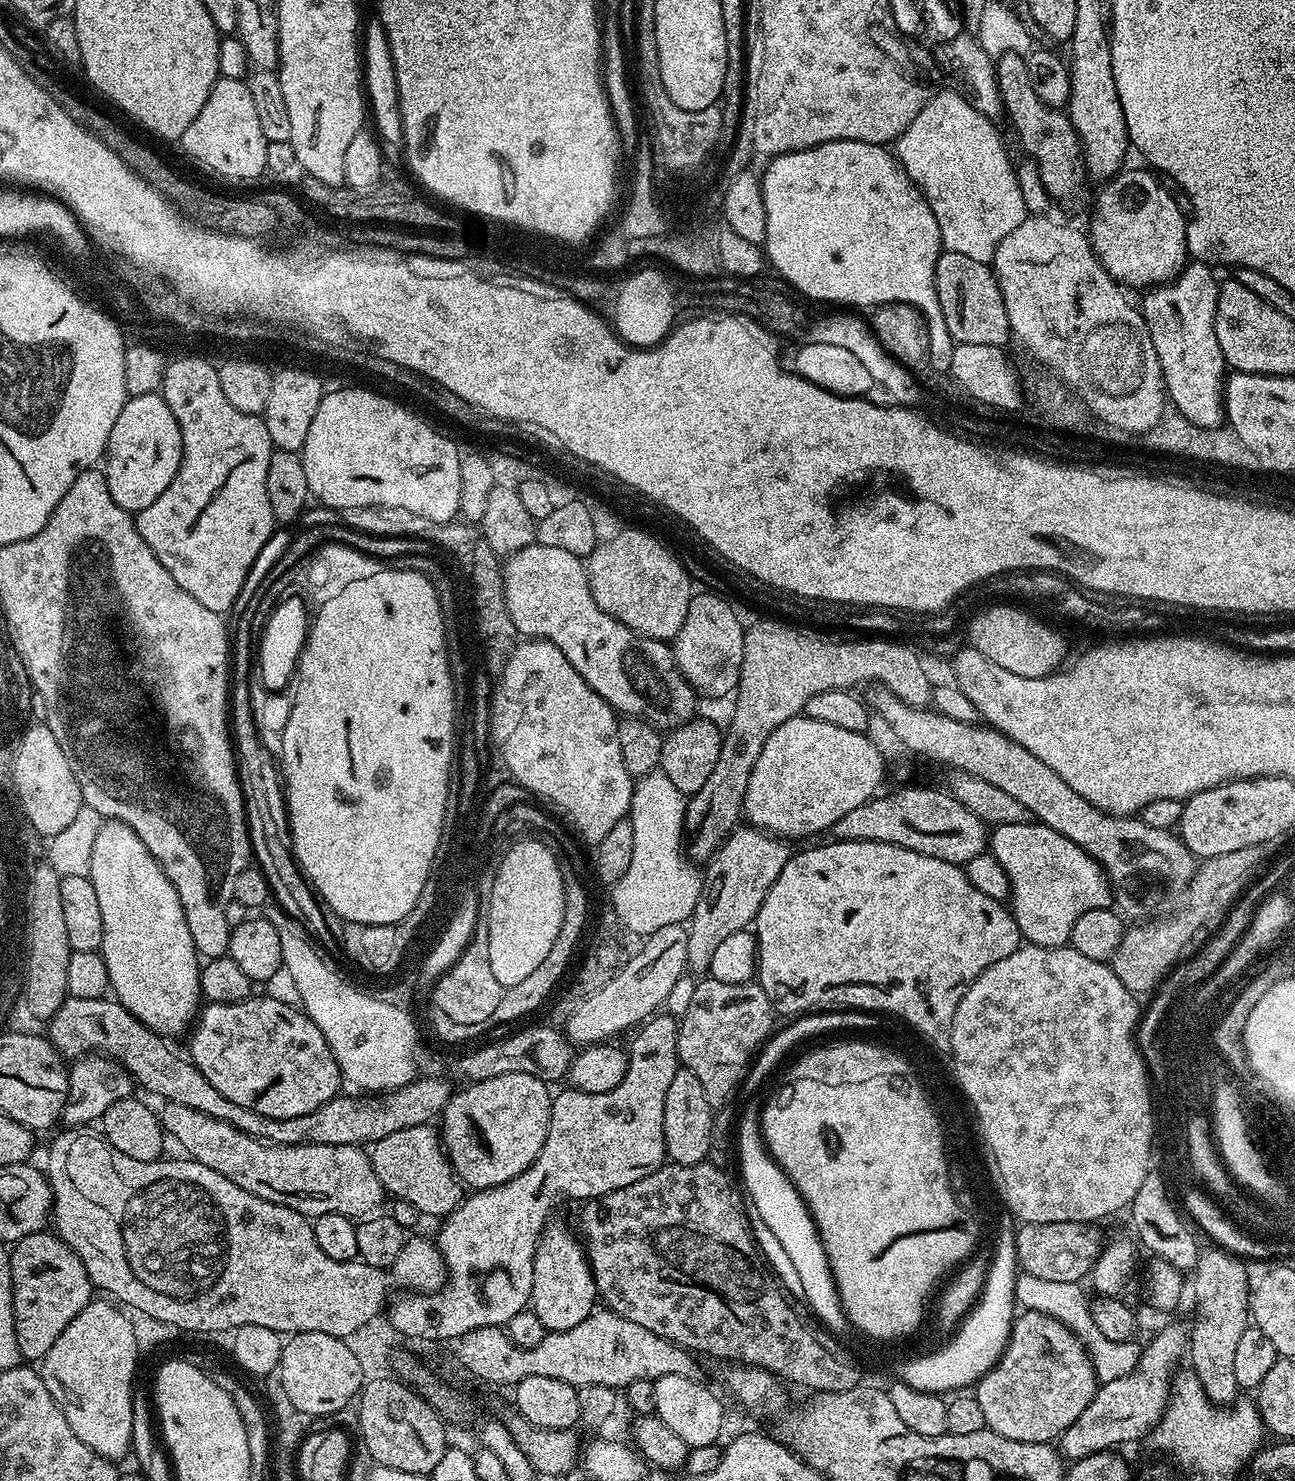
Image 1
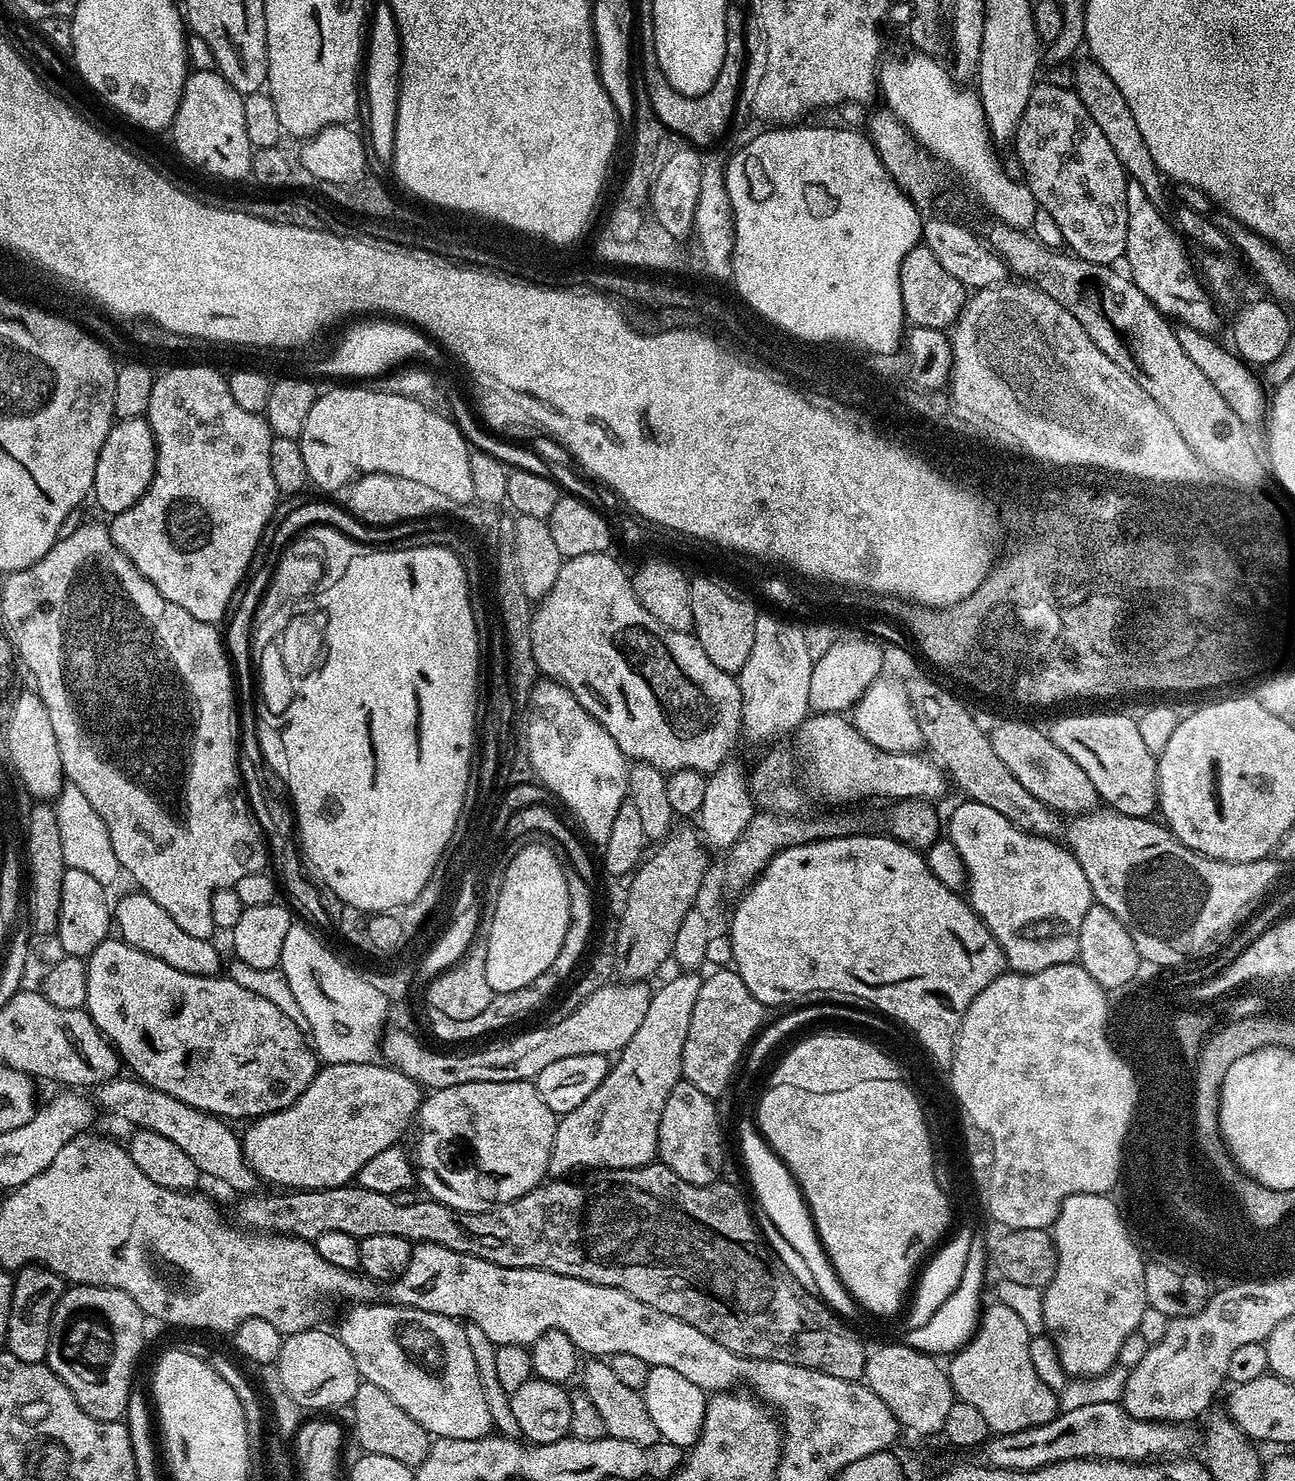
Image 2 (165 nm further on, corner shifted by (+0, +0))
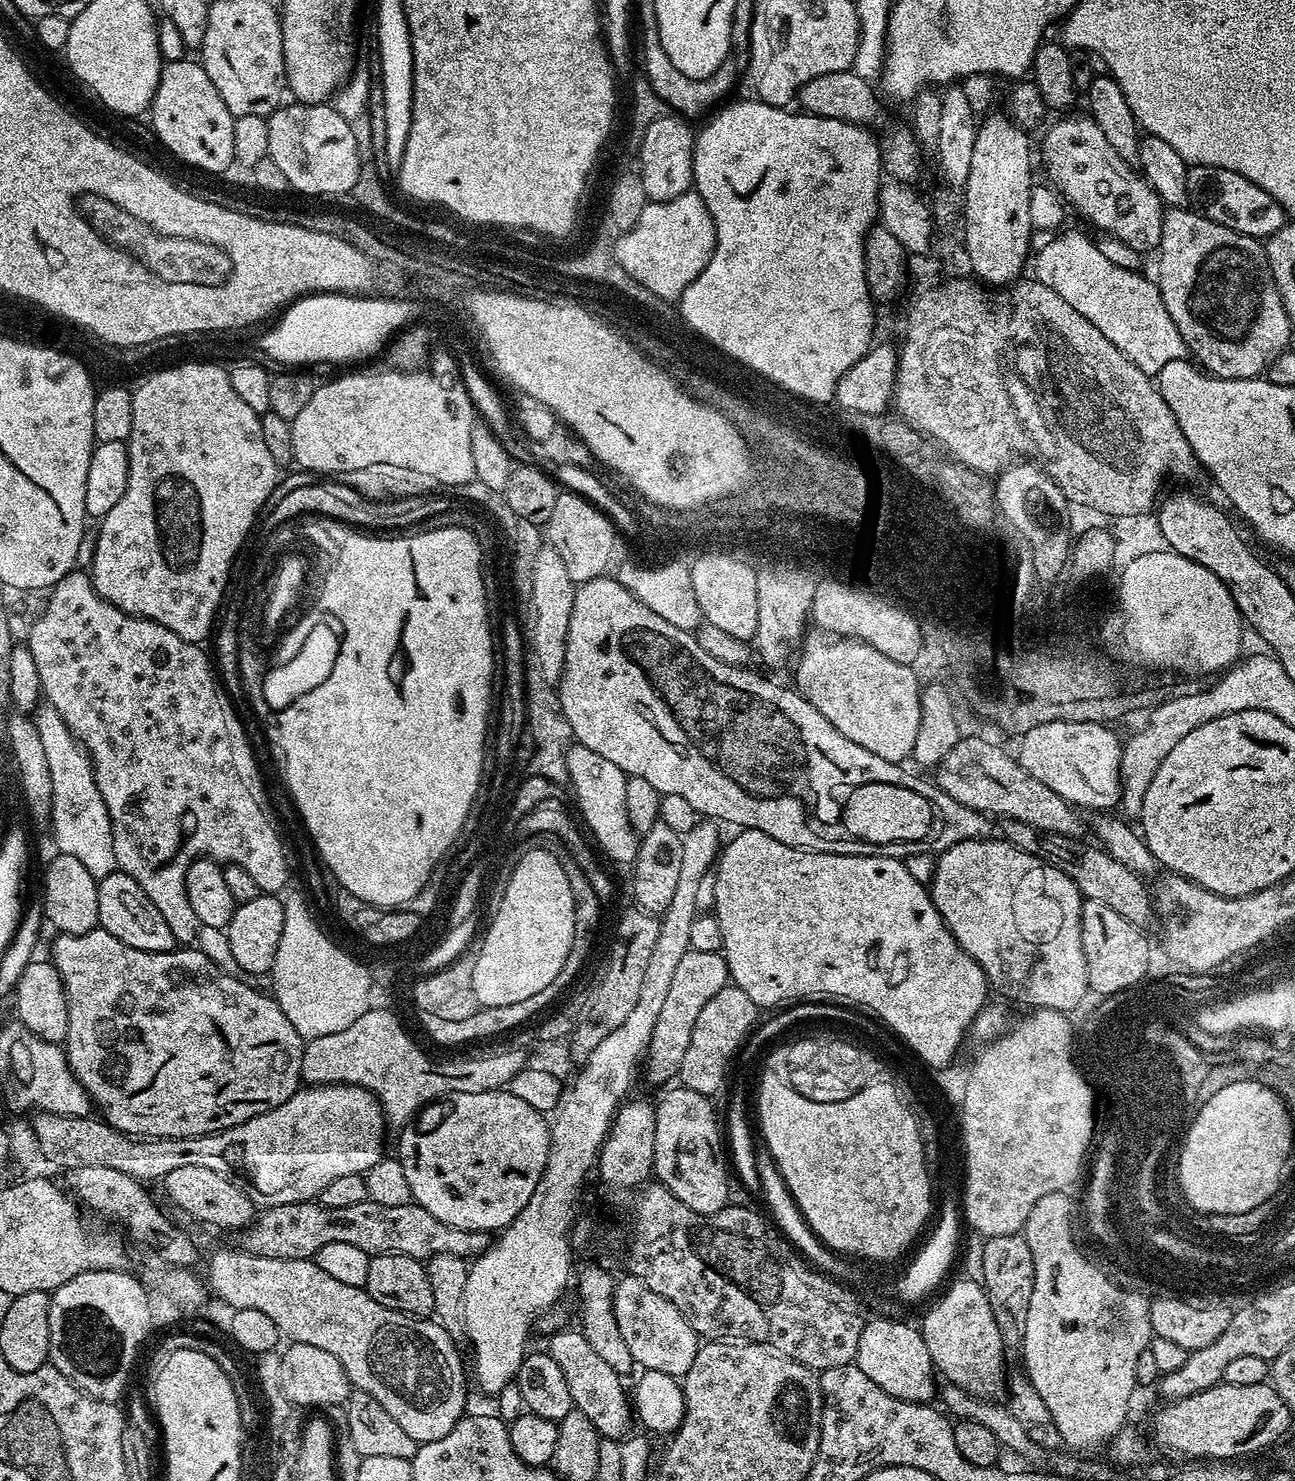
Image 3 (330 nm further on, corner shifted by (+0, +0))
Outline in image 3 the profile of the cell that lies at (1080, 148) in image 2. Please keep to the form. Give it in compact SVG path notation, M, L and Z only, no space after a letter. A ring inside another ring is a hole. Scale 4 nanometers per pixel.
M1068 116L1052 125L1042 142L1042 158L1055 189L1071 207L1073 205L1094 227L1102 230L1101 233L1113 235L1116 240L1141 254L1146 254L1148 250L1155 251L1159 247L1161 222L1164 221L1166 211L1163 201L1145 182L1143 175L1118 157L1114 146L1110 145L1090 116Z

